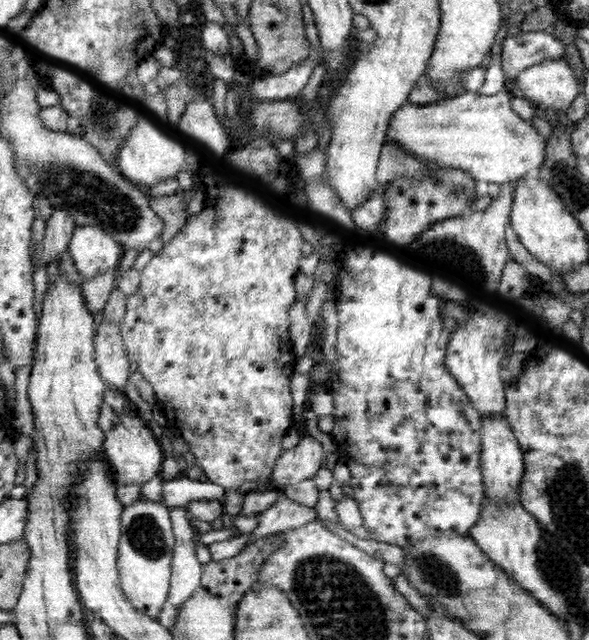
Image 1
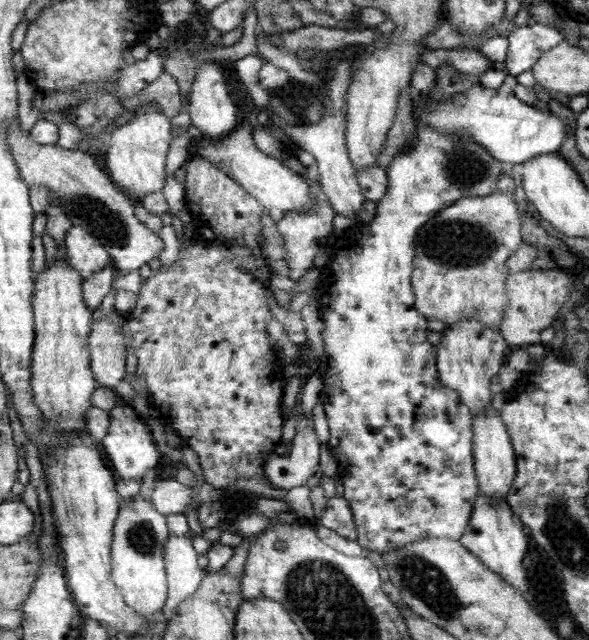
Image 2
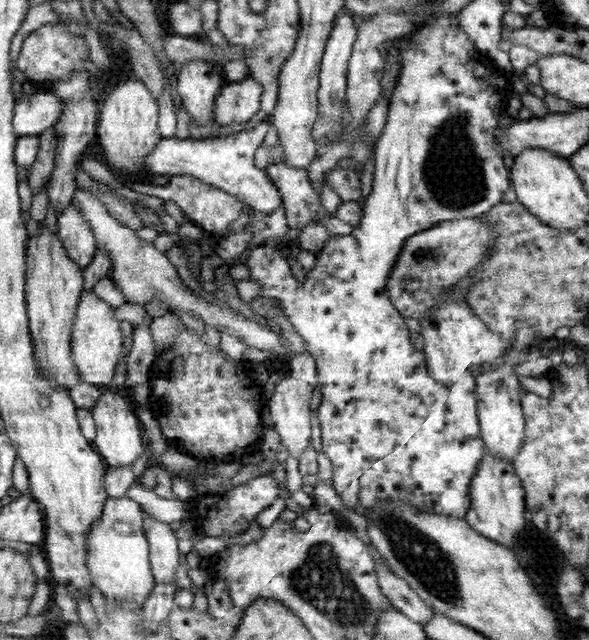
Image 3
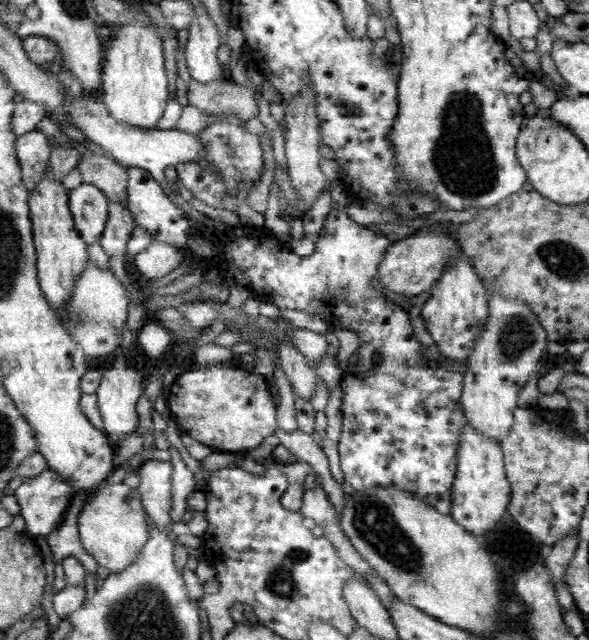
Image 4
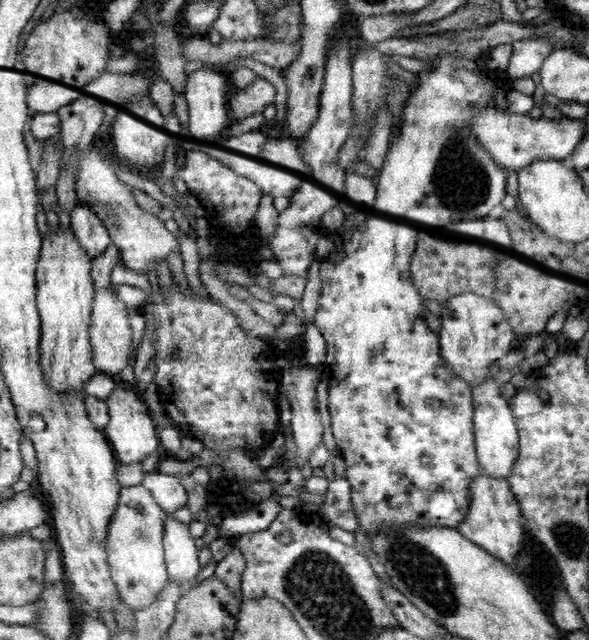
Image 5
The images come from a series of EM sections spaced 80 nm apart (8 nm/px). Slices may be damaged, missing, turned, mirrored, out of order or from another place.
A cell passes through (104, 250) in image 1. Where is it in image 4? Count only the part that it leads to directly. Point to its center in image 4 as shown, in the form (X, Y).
(91, 207)

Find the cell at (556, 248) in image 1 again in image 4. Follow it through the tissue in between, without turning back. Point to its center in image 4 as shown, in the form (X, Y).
(572, 179)

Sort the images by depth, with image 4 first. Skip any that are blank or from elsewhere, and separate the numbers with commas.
4, 3, 5, 2, 1

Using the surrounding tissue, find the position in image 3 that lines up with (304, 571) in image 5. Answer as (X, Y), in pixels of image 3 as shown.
(312, 567)

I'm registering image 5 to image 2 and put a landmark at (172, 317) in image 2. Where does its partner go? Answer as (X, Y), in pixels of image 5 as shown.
(174, 310)

